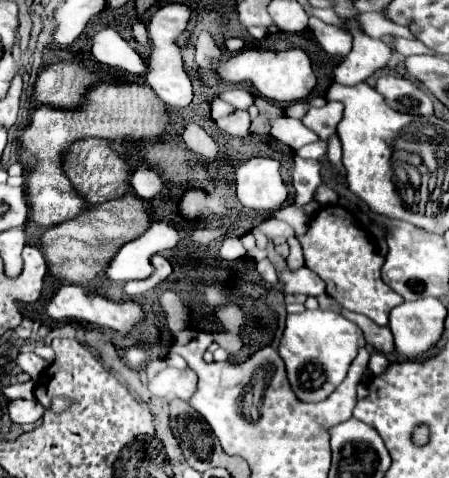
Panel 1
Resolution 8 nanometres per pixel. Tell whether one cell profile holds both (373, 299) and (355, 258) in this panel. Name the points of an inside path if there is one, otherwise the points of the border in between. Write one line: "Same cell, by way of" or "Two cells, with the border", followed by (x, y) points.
Same cell, by way of (369, 293)

